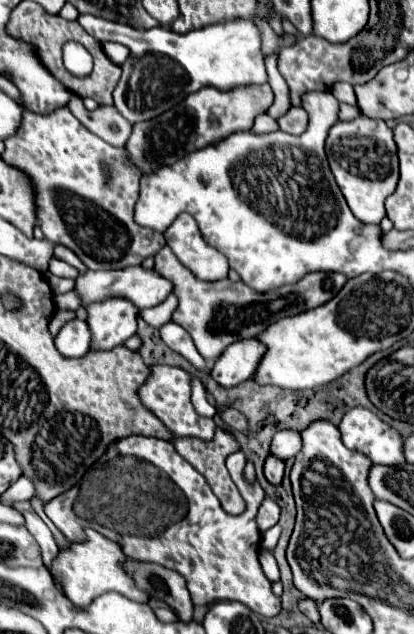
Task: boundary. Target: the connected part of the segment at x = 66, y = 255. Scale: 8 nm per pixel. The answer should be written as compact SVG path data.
M57 244L57 246L55 246L55 250L53 250L53 254L55 254L59 260L63 260L63 262L67 262L67 264L75 266L75 268L77 268L81 274L87 270L87 268L85 268L85 264L83 264L83 262L81 262L81 260L79 260L79 258L77 258L77 256L75 256L75 254L73 254L73 252L67 248L67 246Z

